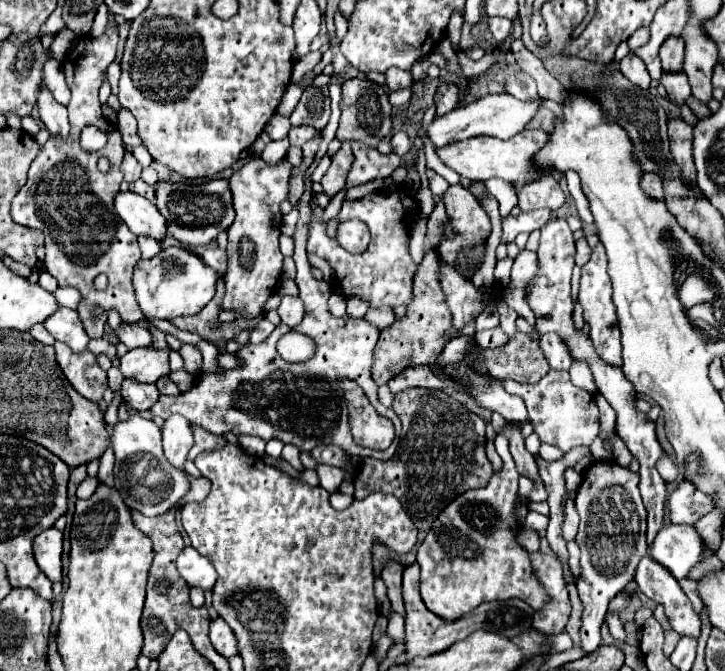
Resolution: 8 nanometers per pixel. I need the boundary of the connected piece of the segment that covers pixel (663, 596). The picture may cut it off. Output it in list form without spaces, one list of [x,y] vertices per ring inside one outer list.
[[[647,554],[637,566],[635,582],[647,598],[665,606],[669,624],[681,636],[699,638],[699,630],[701,630],[699,614],[693,610],[691,600],[681,590],[677,578],[673,578],[673,574],[669,574],[669,570],[657,566],[657,562],[653,562]]]

